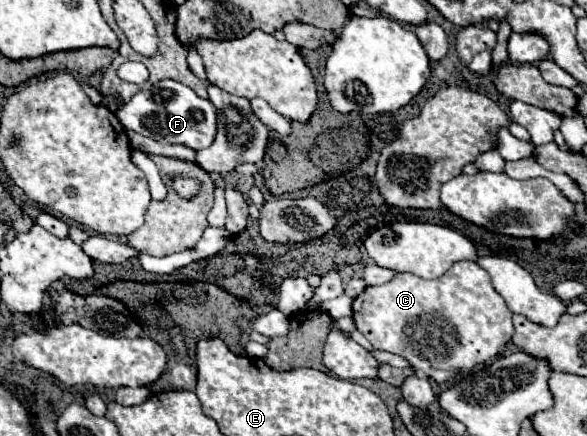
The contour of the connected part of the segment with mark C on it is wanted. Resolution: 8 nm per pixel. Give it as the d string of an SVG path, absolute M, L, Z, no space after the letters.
M457 261L445 275L437 279L421 279L413 273L397 273L391 281L367 287L353 299L353 319L357 329L375 349L401 355L415 371L421 371L437 383L447 383L451 371L469 371L505 351L513 337L511 313L503 297L493 289L491 277L475 261Z

